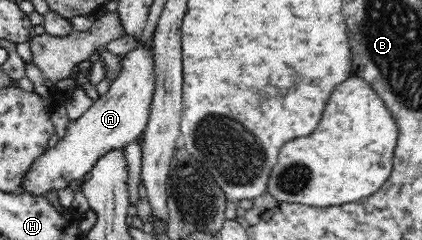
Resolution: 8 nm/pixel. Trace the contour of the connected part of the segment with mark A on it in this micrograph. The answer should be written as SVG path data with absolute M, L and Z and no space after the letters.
M139 41L120 61L121 74L113 80L109 92L99 97L79 120L69 122L64 139L35 160L35 165L23 183L23 192L43 195L53 188L65 189L71 181L79 180L91 172L97 159L106 150L125 147L142 136L156 90L156 55L153 44Z

